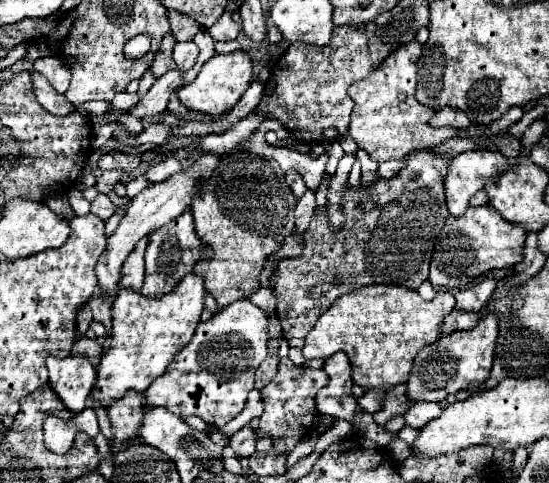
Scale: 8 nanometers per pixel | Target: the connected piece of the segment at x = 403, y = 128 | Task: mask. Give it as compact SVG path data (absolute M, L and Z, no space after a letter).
M418 41L402 45L402 49L394 51L392 57L386 59L378 69L374 69L366 79L352 83L352 87L348 89L348 95L354 101L348 133L358 143L358 147L366 149L368 155L378 163L404 159L412 151L430 149L444 143L450 137L460 137L458 129L432 127L430 125L432 109L420 105L414 97L420 51L422 47Z

